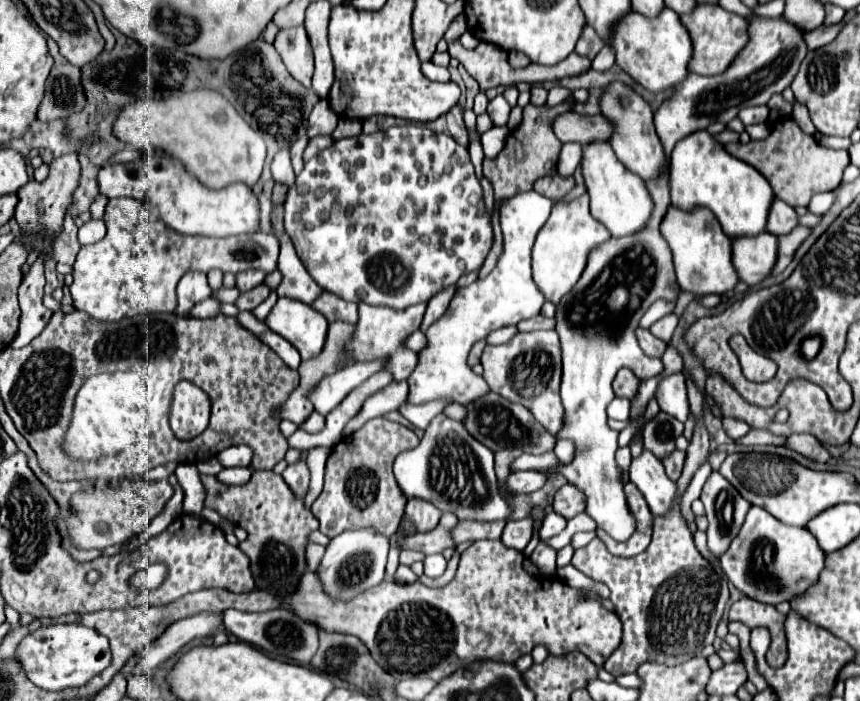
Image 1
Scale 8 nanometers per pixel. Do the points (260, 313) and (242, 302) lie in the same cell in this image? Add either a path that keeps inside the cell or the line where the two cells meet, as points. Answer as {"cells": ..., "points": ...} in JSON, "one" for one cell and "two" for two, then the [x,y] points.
{"cells":"two","points":[[253,312],[253,309],[255,309],[255,307],[258,307],[260,304],[262,304],[263,301],[267,300],[267,297],[272,293],[272,290]]}

